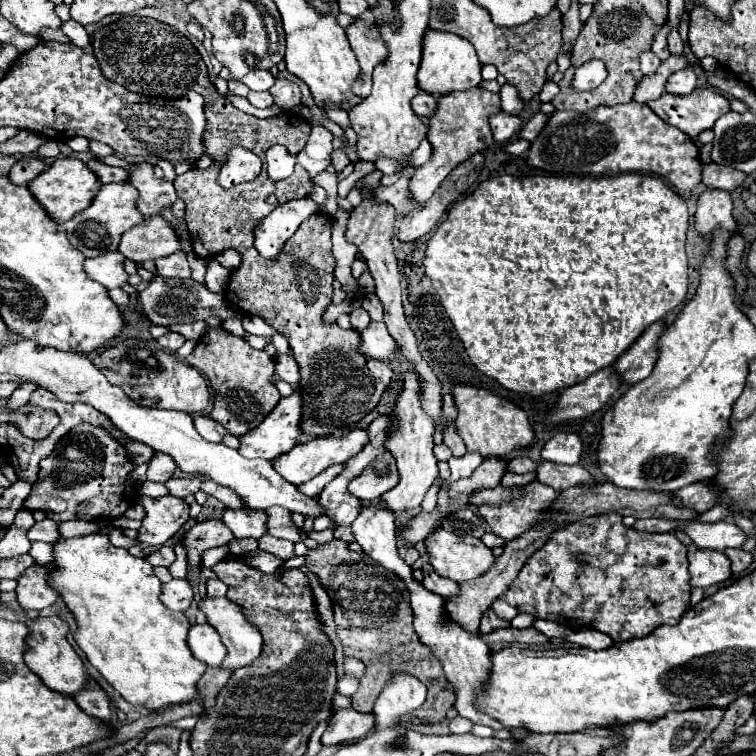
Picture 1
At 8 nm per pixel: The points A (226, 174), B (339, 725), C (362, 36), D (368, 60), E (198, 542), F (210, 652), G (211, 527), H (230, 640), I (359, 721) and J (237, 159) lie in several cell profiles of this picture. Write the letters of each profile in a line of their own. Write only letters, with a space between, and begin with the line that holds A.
A J
B I
C D
E G
F
H

